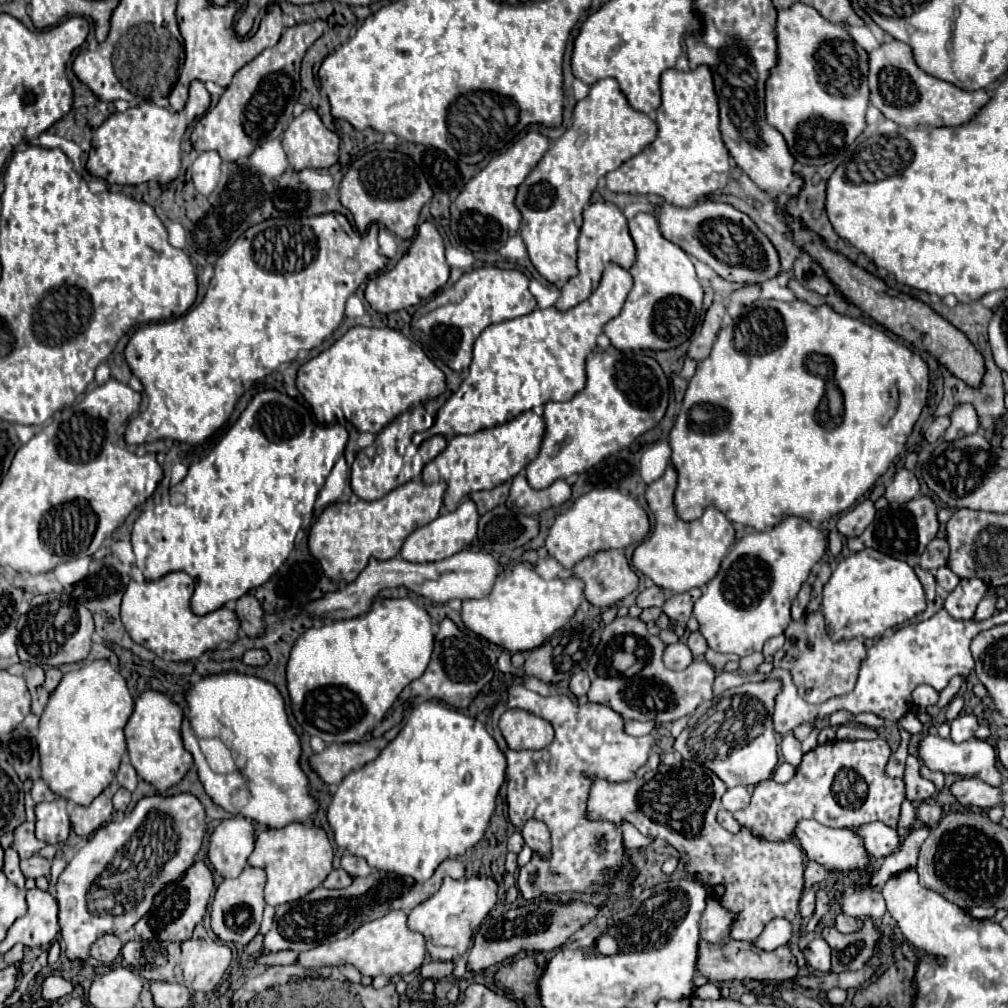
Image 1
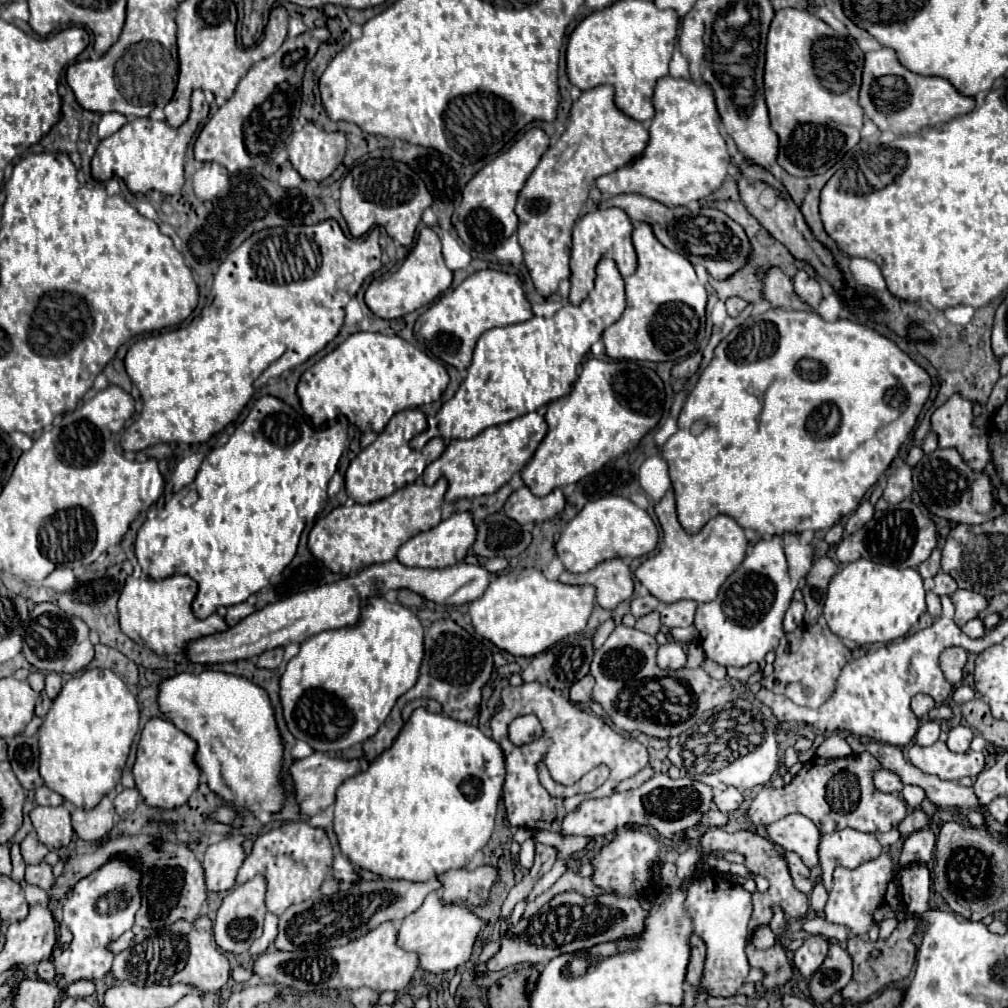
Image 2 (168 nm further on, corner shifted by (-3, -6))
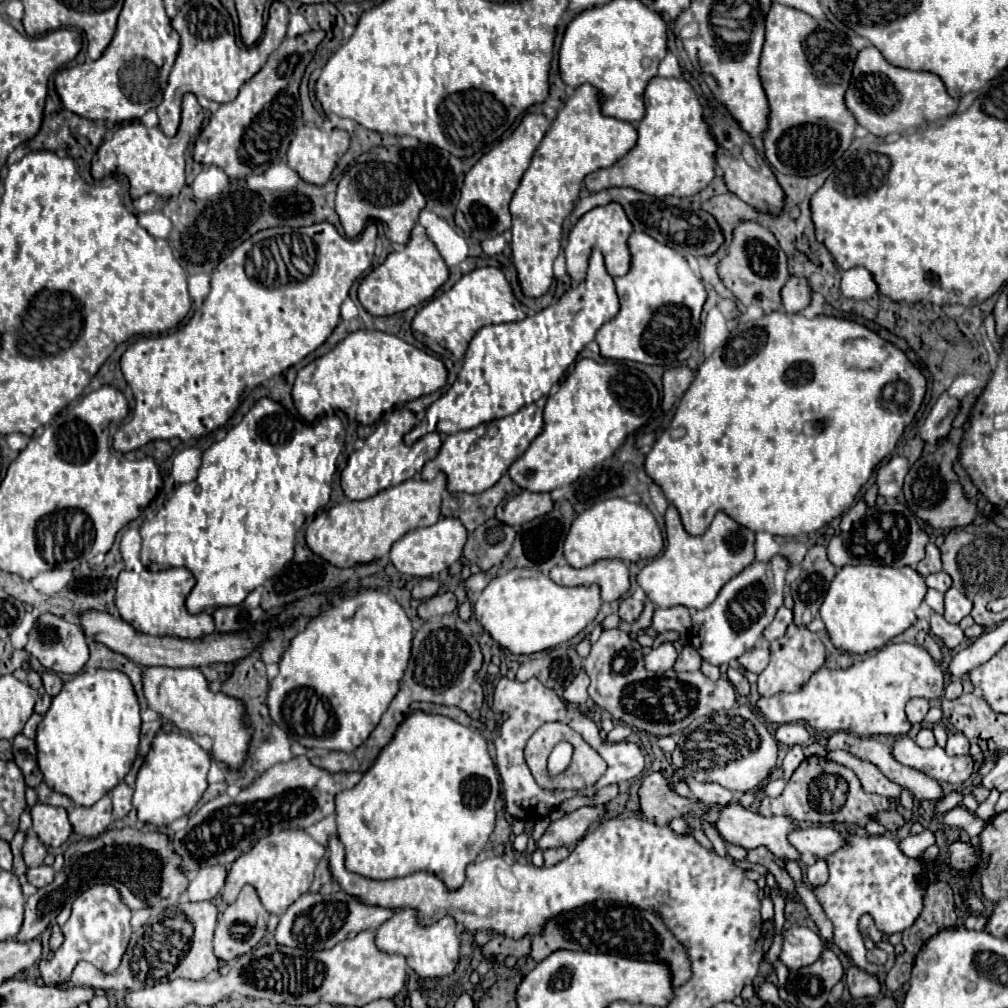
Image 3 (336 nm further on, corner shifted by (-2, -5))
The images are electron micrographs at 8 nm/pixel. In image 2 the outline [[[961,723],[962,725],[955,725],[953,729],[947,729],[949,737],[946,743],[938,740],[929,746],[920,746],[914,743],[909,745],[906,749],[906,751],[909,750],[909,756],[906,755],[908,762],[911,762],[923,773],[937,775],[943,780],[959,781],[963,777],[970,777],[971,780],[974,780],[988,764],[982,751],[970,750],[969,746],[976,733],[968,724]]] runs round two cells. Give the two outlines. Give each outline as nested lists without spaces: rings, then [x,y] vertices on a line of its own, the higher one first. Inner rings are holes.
[[[961,722],[962,725],[955,725],[953,729],[947,729],[948,739],[947,747],[950,751],[955,753],[966,753],[970,750],[971,741],[976,734],[973,728],[969,727],[965,722]]]
[[[939,740],[929,746],[912,743],[907,750],[908,762],[923,773],[937,775],[943,780],[959,781],[963,777],[974,780],[988,765],[982,751],[968,750],[966,753],[955,753],[947,747],[947,742]]]

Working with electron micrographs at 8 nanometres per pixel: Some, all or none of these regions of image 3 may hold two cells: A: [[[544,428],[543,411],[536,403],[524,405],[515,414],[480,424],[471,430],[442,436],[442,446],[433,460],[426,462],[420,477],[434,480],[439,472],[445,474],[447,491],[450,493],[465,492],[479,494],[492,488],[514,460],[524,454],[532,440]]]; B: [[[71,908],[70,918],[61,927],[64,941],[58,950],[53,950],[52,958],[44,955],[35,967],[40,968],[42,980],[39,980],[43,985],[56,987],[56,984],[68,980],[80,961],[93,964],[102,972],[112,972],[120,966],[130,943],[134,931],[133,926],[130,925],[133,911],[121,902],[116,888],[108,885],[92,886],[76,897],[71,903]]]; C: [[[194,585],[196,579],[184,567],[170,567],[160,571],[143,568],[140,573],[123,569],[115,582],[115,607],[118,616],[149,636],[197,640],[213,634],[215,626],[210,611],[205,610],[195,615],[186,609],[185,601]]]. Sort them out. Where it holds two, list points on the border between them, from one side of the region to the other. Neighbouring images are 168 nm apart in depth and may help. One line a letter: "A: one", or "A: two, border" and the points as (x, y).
A: one
B: one
C: one

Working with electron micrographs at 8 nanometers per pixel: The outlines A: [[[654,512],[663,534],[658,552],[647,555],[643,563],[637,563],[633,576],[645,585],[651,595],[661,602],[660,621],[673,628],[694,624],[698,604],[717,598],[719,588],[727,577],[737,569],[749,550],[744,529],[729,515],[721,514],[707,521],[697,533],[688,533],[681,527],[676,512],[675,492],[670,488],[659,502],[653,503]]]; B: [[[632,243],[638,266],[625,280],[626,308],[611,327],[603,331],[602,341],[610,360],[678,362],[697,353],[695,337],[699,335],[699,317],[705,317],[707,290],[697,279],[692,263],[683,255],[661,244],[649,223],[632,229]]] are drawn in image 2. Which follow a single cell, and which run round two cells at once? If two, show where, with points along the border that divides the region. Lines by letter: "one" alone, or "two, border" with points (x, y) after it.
A: two, border (661, 604), (681, 599), (692, 599), (697, 604)
B: one

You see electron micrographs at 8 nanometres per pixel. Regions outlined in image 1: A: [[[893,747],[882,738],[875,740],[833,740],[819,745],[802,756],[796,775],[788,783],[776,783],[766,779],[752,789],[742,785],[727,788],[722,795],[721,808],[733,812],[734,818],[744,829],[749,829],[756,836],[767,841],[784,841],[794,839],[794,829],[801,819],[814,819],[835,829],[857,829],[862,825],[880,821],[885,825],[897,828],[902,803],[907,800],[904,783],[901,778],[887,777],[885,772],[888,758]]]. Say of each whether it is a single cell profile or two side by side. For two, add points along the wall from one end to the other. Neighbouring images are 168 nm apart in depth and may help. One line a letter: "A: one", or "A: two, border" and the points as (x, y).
A: two, border (751, 789), (749, 802), (743, 808), (733, 812)

